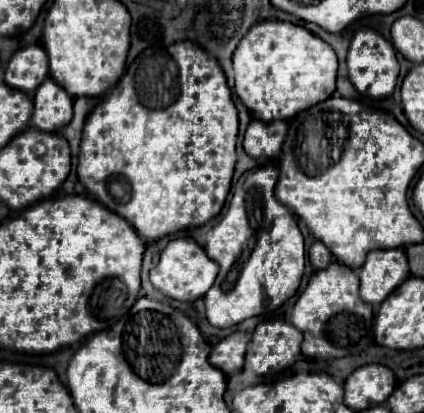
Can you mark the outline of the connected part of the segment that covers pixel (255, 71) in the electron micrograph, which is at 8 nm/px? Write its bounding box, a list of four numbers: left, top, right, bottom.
[233,20,337,122]

